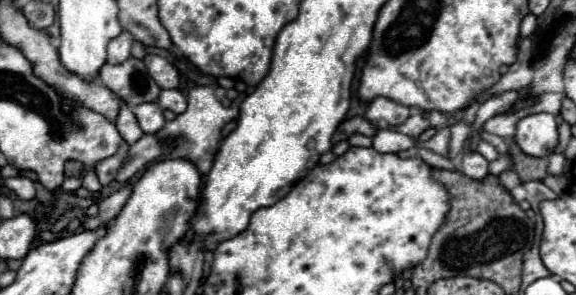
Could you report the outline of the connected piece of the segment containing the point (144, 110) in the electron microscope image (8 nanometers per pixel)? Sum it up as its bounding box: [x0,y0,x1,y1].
[133,103,165,133]

